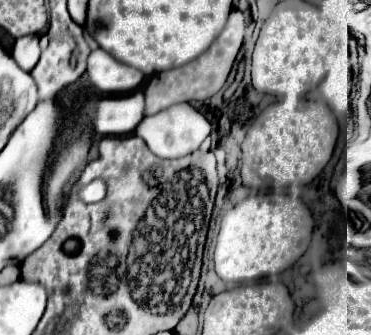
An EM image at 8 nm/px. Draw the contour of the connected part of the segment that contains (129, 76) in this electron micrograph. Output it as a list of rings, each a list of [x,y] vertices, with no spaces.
[[[97,48],[89,54],[87,60],[87,76],[89,82],[107,94],[125,94],[137,90],[145,76],[137,68],[131,68],[127,64],[117,62],[111,54]]]

